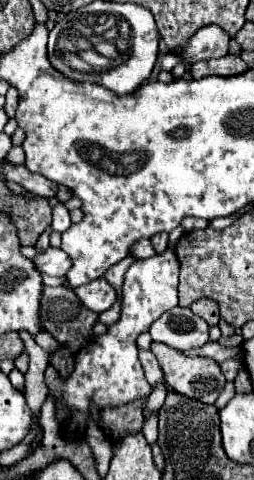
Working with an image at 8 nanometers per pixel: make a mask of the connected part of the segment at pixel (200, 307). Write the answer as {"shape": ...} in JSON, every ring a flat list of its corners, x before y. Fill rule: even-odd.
{"shape":[[199,298,189,308,191,308,193,314,201,316,209,326,215,326,219,322,219,306,211,298]]}

